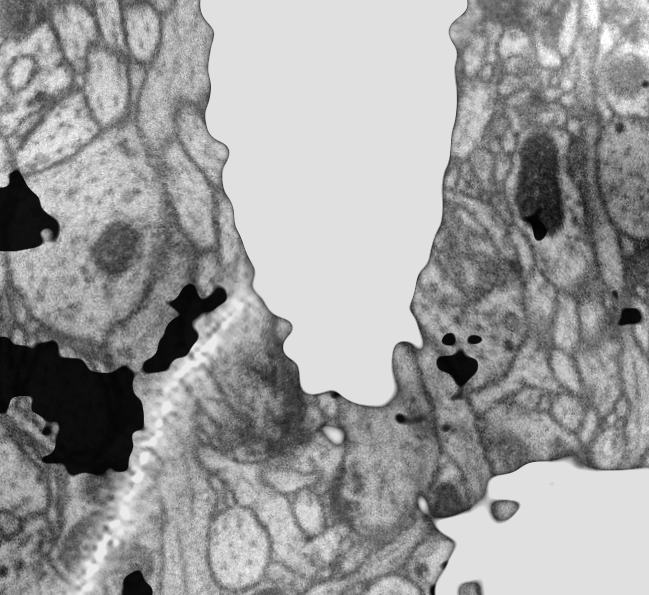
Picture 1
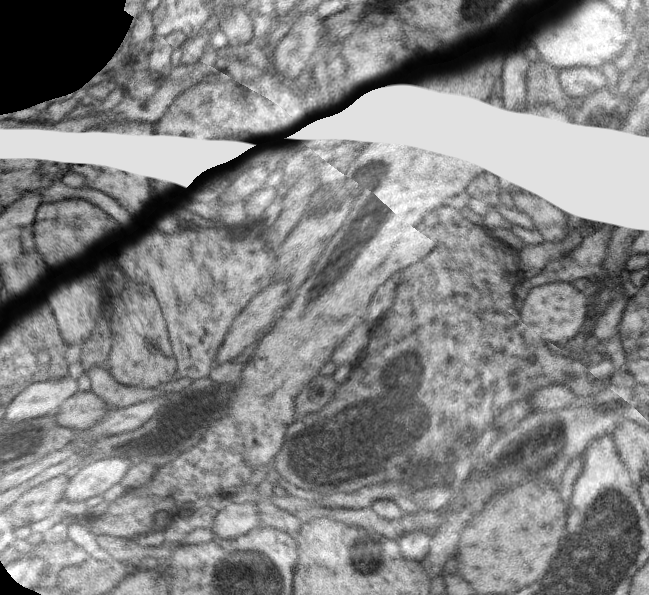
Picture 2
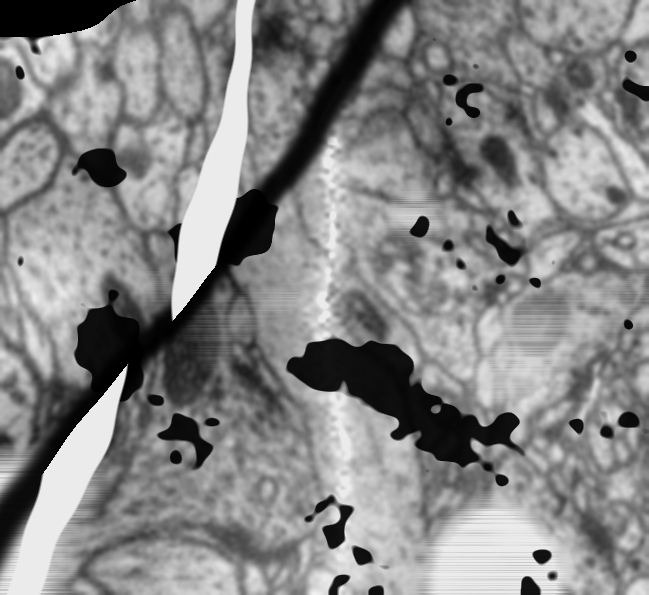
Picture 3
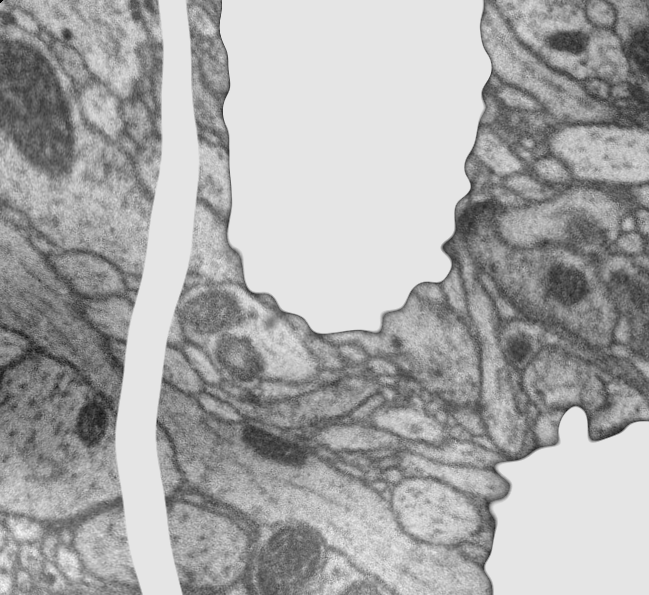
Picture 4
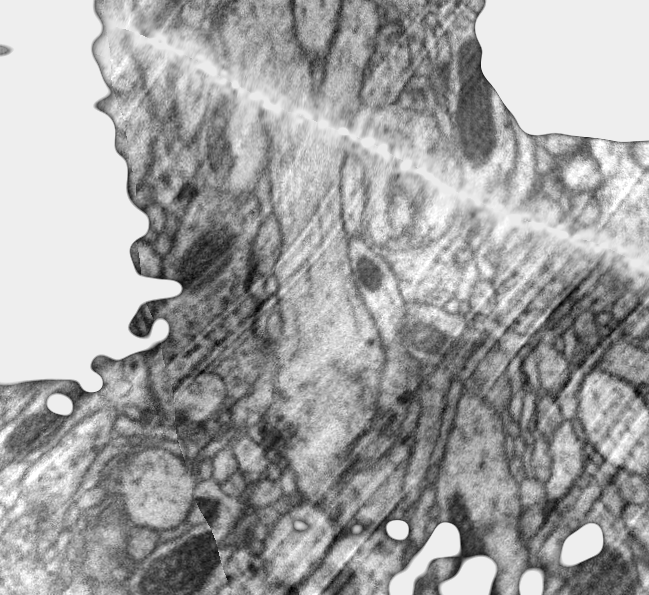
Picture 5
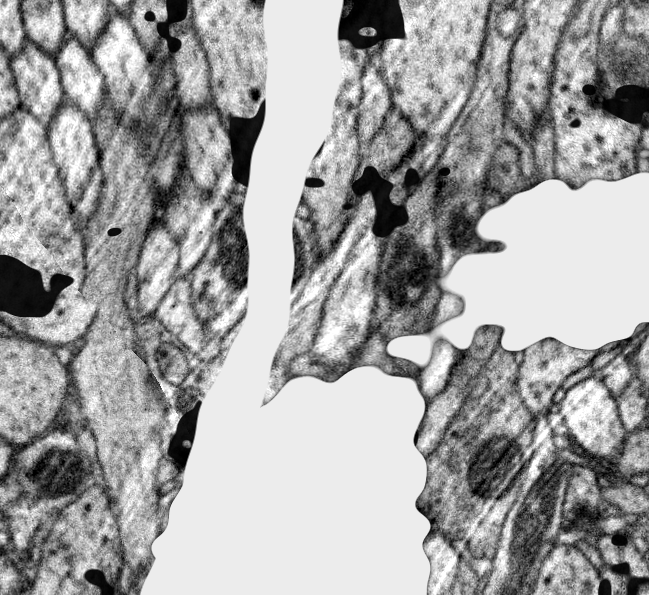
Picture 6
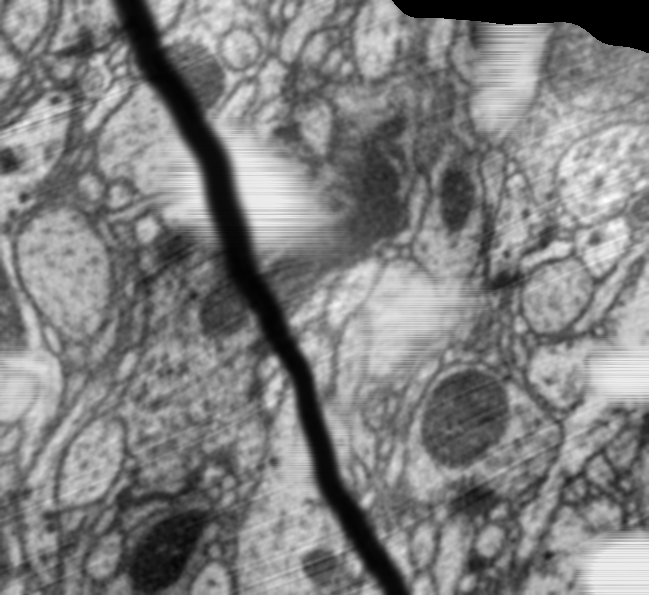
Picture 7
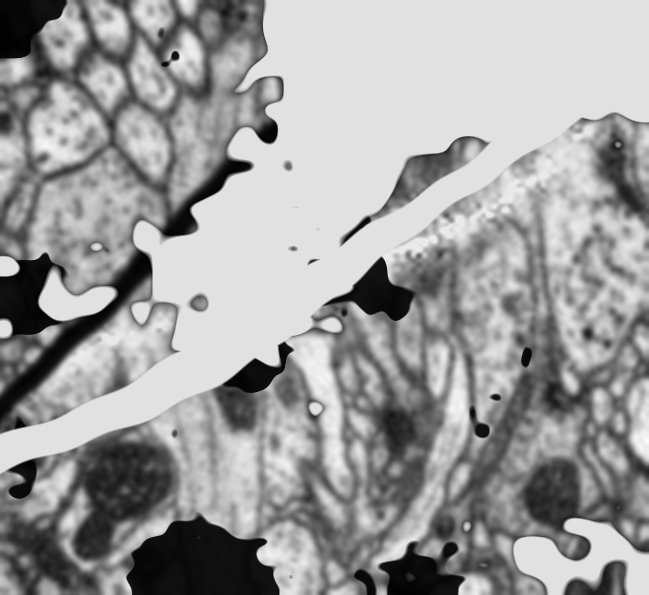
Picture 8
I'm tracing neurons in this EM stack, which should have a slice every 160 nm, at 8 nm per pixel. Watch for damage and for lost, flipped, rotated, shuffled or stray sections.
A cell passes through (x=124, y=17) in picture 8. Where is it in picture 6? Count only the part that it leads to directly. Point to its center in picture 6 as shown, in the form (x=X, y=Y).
(x=45, y=24)

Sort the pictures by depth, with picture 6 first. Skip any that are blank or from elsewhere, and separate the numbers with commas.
6, 8, 4, 1, 5, 3, 2, 7

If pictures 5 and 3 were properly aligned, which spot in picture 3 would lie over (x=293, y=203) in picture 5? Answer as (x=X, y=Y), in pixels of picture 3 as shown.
(x=262, y=288)

